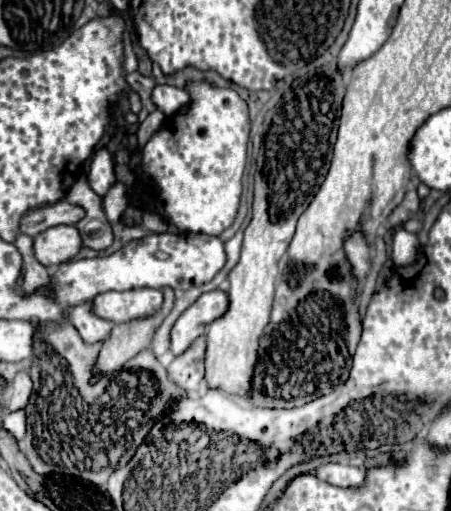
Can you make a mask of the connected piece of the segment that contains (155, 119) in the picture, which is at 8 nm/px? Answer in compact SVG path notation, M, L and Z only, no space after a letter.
M156 109L156 111L152 111L152 113L140 123L140 127L138 127L138 145L140 145L140 147L150 139L150 135L152 135L154 131L158 131L158 129L162 127L164 119L166 119L166 115Z

